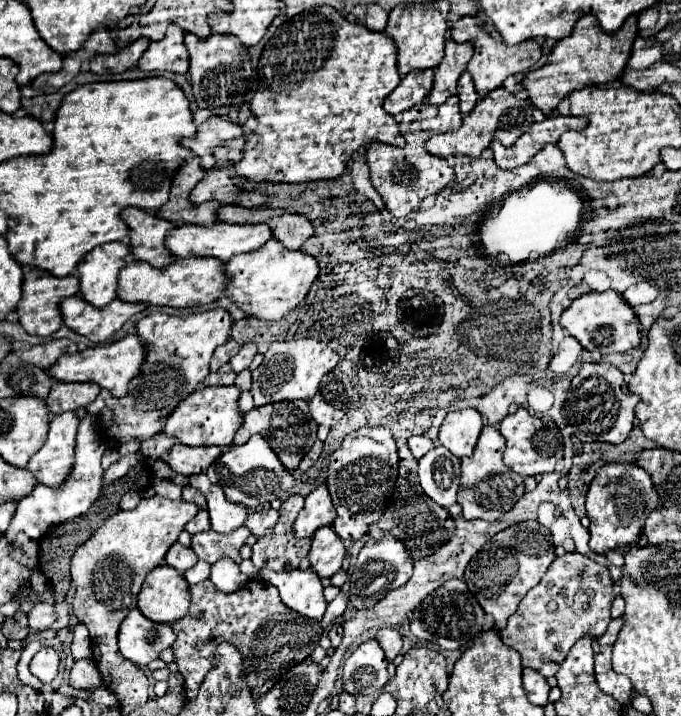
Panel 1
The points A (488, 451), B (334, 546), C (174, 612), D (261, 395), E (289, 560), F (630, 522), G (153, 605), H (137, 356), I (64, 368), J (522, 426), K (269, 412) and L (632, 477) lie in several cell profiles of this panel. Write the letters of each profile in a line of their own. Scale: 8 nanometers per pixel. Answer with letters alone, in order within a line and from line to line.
A
B
C G
D
E
F L
H I
J
K

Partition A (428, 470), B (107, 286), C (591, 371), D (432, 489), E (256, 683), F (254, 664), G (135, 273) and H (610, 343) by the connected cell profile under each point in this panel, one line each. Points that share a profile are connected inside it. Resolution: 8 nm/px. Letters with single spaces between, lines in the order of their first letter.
A D
B
C
E F
G
H

